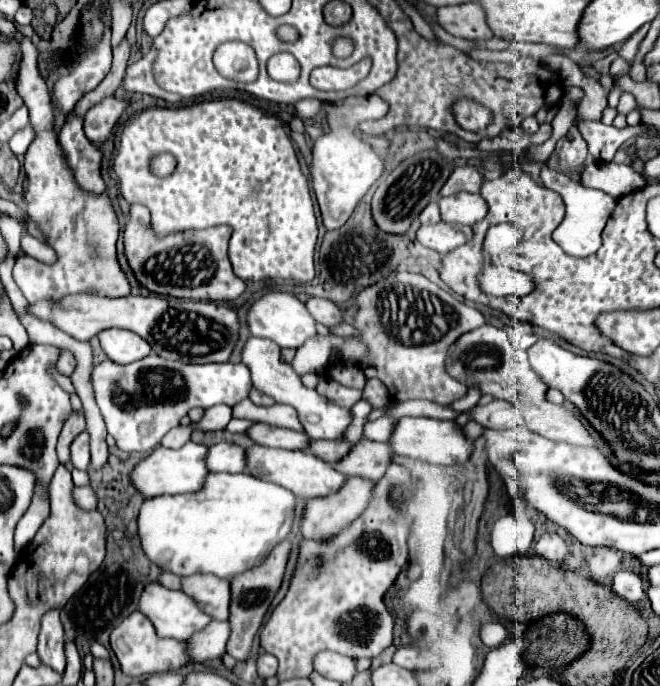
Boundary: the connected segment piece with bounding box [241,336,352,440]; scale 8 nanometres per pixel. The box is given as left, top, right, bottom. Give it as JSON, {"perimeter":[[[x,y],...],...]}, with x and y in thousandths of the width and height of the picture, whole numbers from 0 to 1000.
{"perimeter":[[[379,491],[368,507],[365,523],[376,538],[379,536],[382,560],[388,569],[406,574],[415,580],[417,586],[439,589],[452,598],[452,609],[467,636],[509,641],[527,624],[527,618],[533,612],[530,598],[515,595],[509,589],[497,589],[497,583],[488,583],[488,577],[479,569],[464,566],[455,557],[455,548],[442,539],[442,534],[424,525],[424,506],[414,497]]]}

